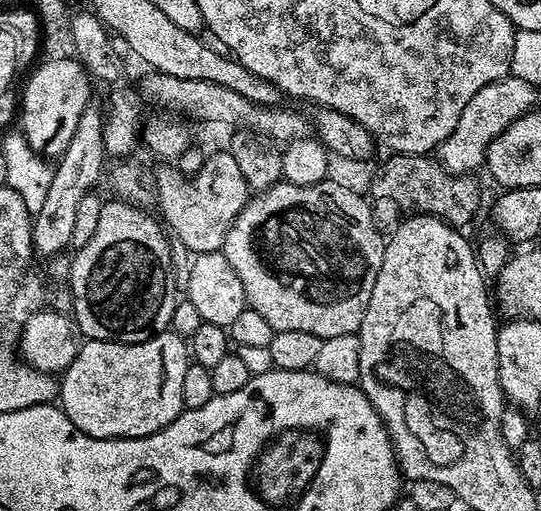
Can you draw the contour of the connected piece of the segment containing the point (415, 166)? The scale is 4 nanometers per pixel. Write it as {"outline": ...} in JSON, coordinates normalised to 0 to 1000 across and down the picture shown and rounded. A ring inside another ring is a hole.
{"outline":[[[726,301],[721,313],[689,344],[689,376],[704,391],[721,391],[749,419],[767,423],[802,423],[819,434],[835,438],[852,450],[874,431],[874,421],[889,407],[889,368],[882,362],[882,344],[861,341],[850,344],[830,337],[813,313],[799,303],[752,305]]]}

